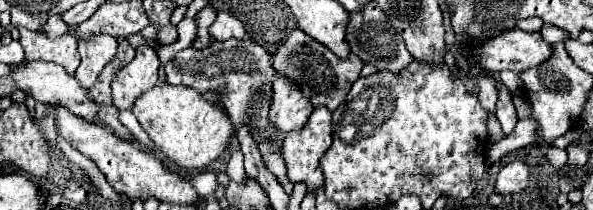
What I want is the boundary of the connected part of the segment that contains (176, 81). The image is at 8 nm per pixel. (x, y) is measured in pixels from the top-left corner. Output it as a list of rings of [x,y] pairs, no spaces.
[[[224,41],[224,43],[214,43],[202,51],[196,49],[184,49],[180,51],[170,63],[166,63],[166,77],[170,85],[186,85],[194,87],[198,91],[216,91],[220,93],[220,101],[226,107],[226,113],[230,115],[234,129],[238,131],[240,125],[248,123],[252,127],[254,139],[260,145],[260,153],[264,157],[266,167],[276,175],[276,179],[284,185],[286,193],[294,185],[286,181],[286,169],[282,165],[282,139],[270,123],[268,123],[268,107],[270,107],[270,89],[272,83],[276,81],[276,73],[270,65],[270,53],[254,43],[254,41]]]

